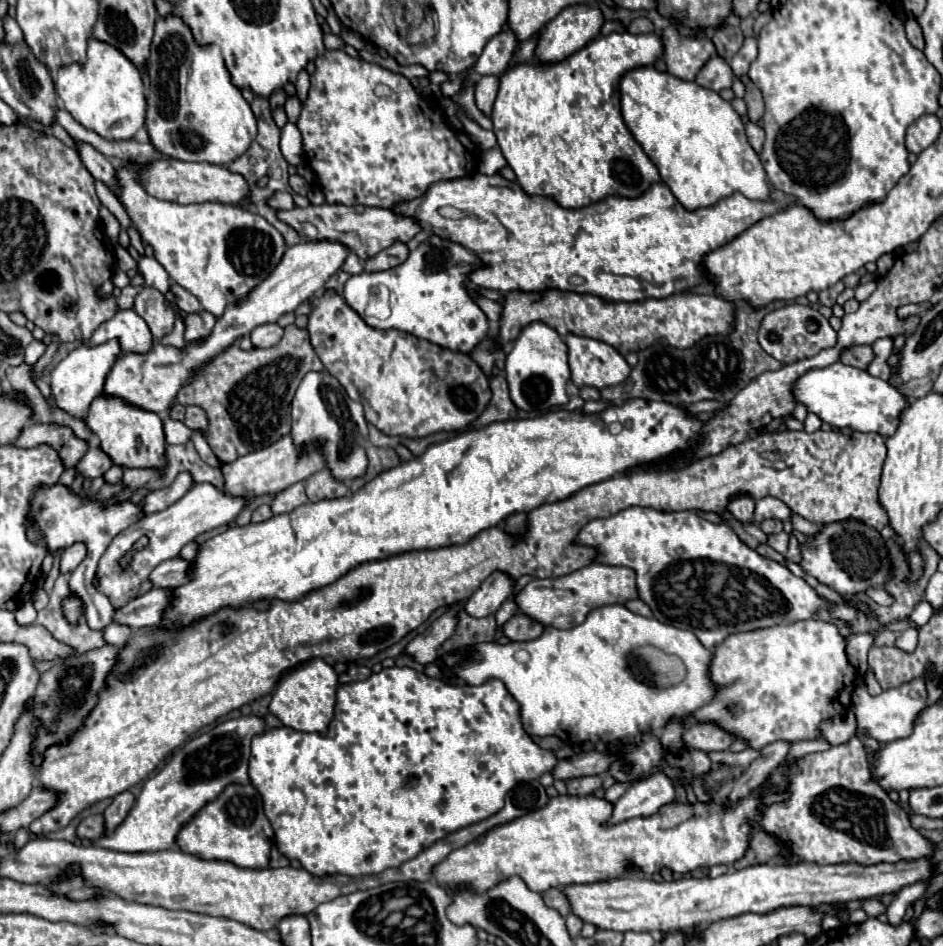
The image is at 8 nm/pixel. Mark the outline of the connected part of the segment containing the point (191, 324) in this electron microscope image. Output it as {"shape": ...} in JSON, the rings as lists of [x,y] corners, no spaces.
{"shape":[[[207,311],[185,315],[185,341],[189,345],[205,341],[211,335],[211,331],[213,331],[215,321],[217,319],[211,313],[207,313]]]}

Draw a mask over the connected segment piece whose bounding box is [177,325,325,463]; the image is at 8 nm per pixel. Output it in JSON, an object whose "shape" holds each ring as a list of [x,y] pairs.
{"shape":[[[289,325],[275,347],[243,351],[235,343],[215,355],[195,371],[193,381],[179,389],[177,401],[199,405],[207,413],[209,429],[205,439],[221,463],[231,463],[237,457],[273,445],[291,431],[291,401],[309,371],[321,373],[325,365],[315,353],[307,329]]]}

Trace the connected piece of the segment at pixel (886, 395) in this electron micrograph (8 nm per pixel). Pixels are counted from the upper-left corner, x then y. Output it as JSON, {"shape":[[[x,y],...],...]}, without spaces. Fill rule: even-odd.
{"shape":[[[833,363],[825,369],[813,369],[805,373],[795,383],[795,399],[805,403],[807,409],[819,415],[831,427],[851,427],[861,433],[879,433],[881,437],[891,437],[899,427],[899,417],[903,409],[907,409],[909,401],[895,389],[895,385],[887,385],[887,381],[871,377],[867,371]]]}

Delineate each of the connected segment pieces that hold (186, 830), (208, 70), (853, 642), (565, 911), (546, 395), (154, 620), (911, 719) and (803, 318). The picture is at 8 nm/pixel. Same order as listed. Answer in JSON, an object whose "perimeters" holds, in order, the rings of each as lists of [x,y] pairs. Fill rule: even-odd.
{"perimeters":[[[[227,785],[223,793],[207,803],[177,835],[177,847],[203,859],[229,861],[245,869],[267,869],[273,845],[273,829],[263,813],[263,799],[253,785]]],[[[175,15],[159,17],[155,23],[149,57],[147,131],[163,155],[215,165],[227,165],[241,157],[257,135],[253,111],[231,83],[221,49],[217,45],[199,47],[189,27]]],[[[851,633],[847,637],[847,655],[849,661],[859,669],[865,671],[867,669],[867,651],[873,645],[873,633]]],[[[547,889],[547,891],[543,891],[541,895],[543,895],[543,901],[545,901],[549,907],[557,909],[557,911],[559,911],[563,917],[567,917],[567,915],[571,913],[569,903],[567,903],[565,895],[563,895],[559,889]]],[[[545,323],[527,325],[515,339],[511,353],[505,359],[505,379],[509,383],[511,401],[527,413],[549,413],[553,407],[565,405],[569,401],[565,391],[569,381],[569,365],[567,345],[559,333]]],[[[151,589],[145,595],[135,597],[127,605],[115,609],[113,623],[127,625],[131,631],[139,631],[141,627],[153,627],[159,623],[163,609],[169,603],[169,589]]],[[[915,679],[909,681],[907,685],[899,685],[893,689],[883,691],[877,697],[871,697],[867,693],[867,687],[859,687],[855,689],[853,697],[851,697],[851,707],[855,711],[857,717],[857,727],[867,733],[869,737],[887,743],[887,741],[895,741],[895,739],[903,739],[911,735],[911,729],[915,725],[915,717],[919,717],[919,713],[923,713],[923,709],[927,707],[927,687],[923,679]],[[909,689],[917,689],[919,691],[919,699],[911,699],[909,697]]],[[[789,305],[783,309],[777,309],[773,313],[769,313],[759,329],[759,343],[761,347],[779,363],[789,365],[795,363],[799,359],[807,359],[817,355],[821,349],[827,347],[827,343],[835,343],[837,341],[837,333],[829,327],[829,321],[811,307],[805,305]]]]}

